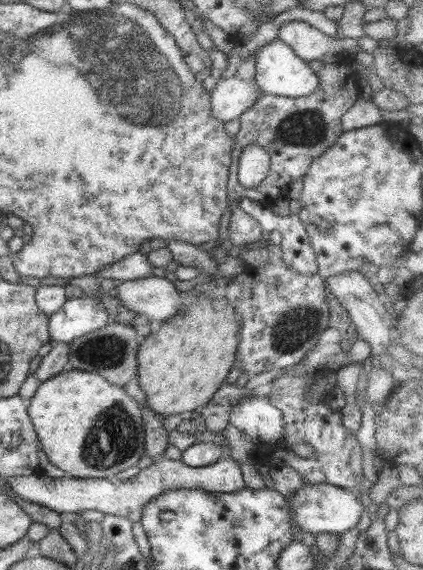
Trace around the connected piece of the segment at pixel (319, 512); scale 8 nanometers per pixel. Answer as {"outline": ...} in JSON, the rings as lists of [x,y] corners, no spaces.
{"outline":[[[305,483],[294,492],[294,498],[289,502],[288,509],[290,519],[296,523],[300,534],[309,532],[313,536],[321,533],[340,535],[357,525],[363,511],[364,508],[357,502],[352,490],[325,483],[315,485]]]}

